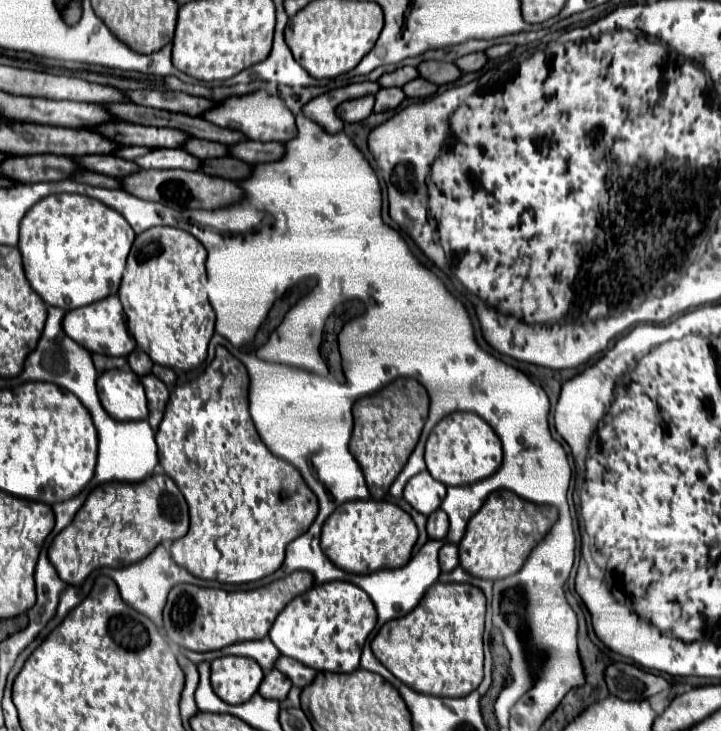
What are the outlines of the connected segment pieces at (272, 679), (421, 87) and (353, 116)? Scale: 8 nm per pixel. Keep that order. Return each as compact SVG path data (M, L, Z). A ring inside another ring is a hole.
M272 669L272 671L264 677L264 681L262 681L258 693L264 695L264 699L276 699L276 701L282 701L282 699L286 699L290 687L292 687L290 679L288 679L286 675L282 675L280 671Z
M416 77L416 79L408 81L408 83L402 87L402 91L406 93L406 97L412 97L412 99L424 99L424 97L436 93L436 89L438 89L438 87L436 87L434 83L426 81L426 79L422 79L422 77Z
M364 95L364 97L356 97L342 103L336 113L346 123L358 123L372 113L372 107L374 107L374 95Z

